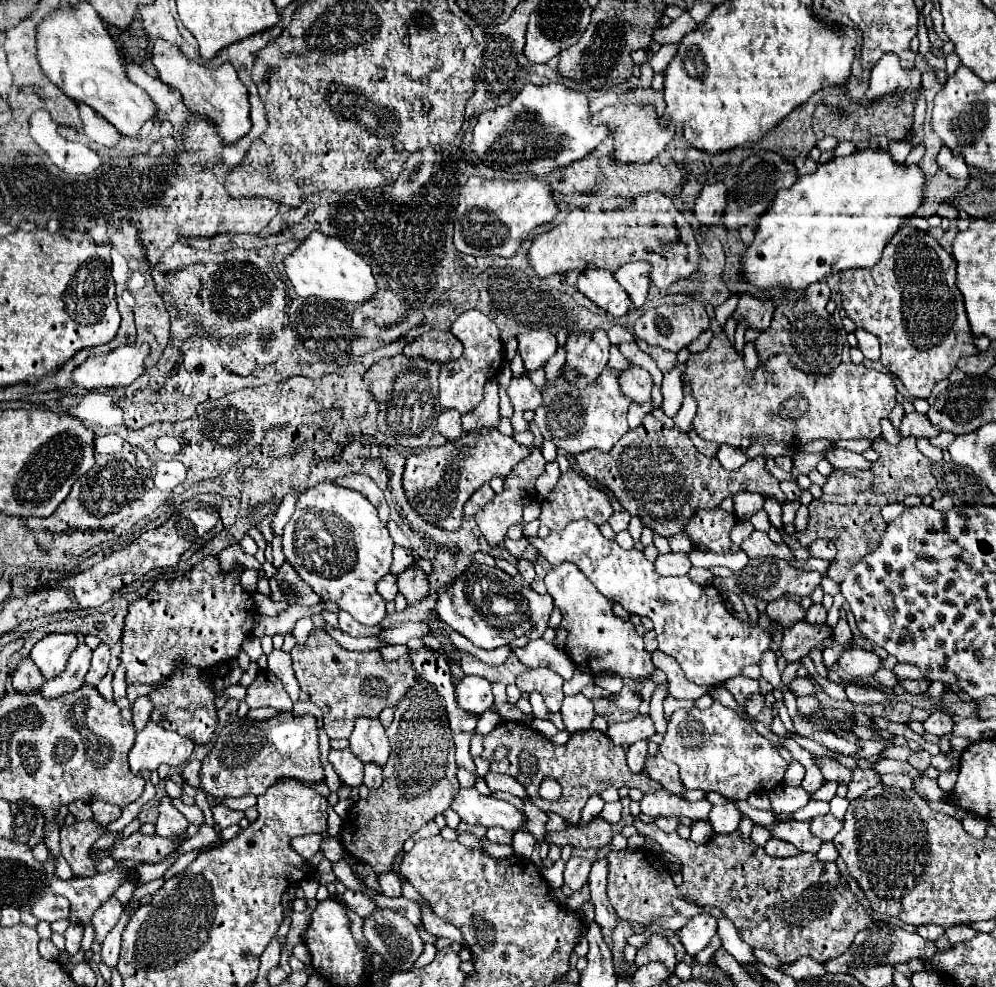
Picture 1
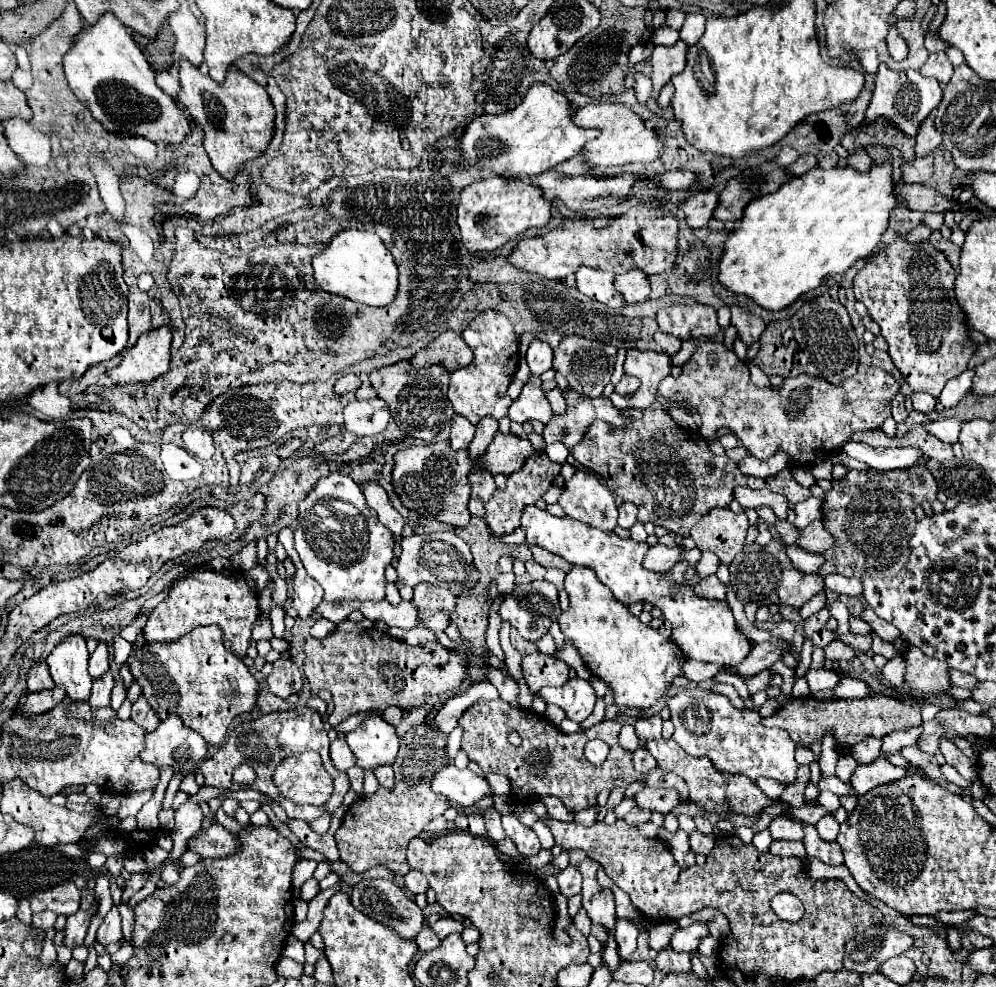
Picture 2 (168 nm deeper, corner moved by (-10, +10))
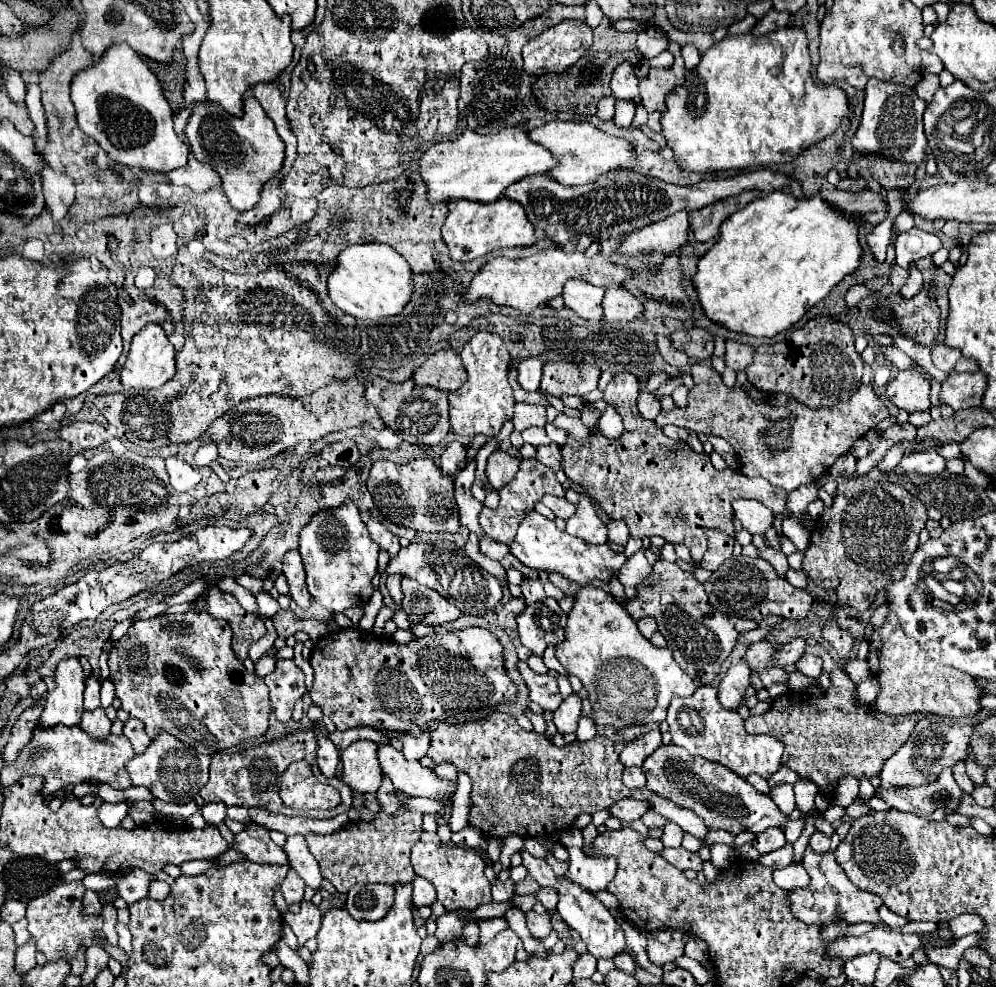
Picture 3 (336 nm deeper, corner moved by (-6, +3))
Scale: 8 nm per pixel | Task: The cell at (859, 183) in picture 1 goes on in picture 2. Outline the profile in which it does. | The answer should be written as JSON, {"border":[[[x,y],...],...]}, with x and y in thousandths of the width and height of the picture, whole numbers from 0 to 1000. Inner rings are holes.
{"border":[[[894,165],[876,167],[871,175],[857,173],[855,169],[817,169],[805,179],[793,179],[781,194],[759,200],[749,208],[743,228],[727,244],[721,264],[721,285],[731,295],[747,299],[771,315],[791,313],[805,297],[823,291],[831,281],[851,275],[859,264],[869,262],[880,254],[886,236],[892,230],[894,214],[902,208],[896,189]]]}

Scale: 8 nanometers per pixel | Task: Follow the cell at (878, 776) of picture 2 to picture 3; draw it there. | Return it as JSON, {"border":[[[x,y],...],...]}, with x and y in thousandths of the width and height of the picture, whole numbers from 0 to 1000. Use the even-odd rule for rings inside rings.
{"border":[[[948,778],[942,790],[924,798],[880,798],[880,806],[892,817],[900,817],[908,823],[930,827],[932,831],[948,831],[952,823],[962,819],[966,800],[956,788],[956,780]]]}

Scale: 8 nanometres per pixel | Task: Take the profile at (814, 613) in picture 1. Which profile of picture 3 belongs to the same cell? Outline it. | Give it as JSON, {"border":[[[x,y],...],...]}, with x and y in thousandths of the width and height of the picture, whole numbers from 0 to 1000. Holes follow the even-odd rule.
{"border":[[[799,646],[799,648],[795,648],[793,652],[787,652],[785,659],[781,659],[781,661],[777,663],[777,669],[779,669],[779,673],[783,673],[783,675],[799,673],[799,669],[803,669],[803,665],[807,663],[807,657],[809,657],[809,648],[807,648],[807,646]]]}

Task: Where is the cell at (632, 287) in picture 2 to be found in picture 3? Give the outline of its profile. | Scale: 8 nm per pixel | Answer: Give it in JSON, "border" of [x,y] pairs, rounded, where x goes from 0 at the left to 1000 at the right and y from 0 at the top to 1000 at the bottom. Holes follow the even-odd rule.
{"border":[[[624,290],[610,292],[604,310],[606,310],[606,322],[612,326],[633,326],[641,322],[647,314],[645,306]]]}

